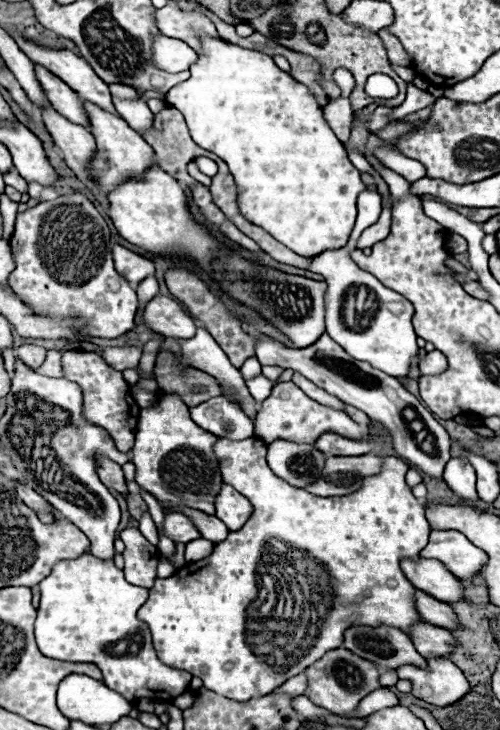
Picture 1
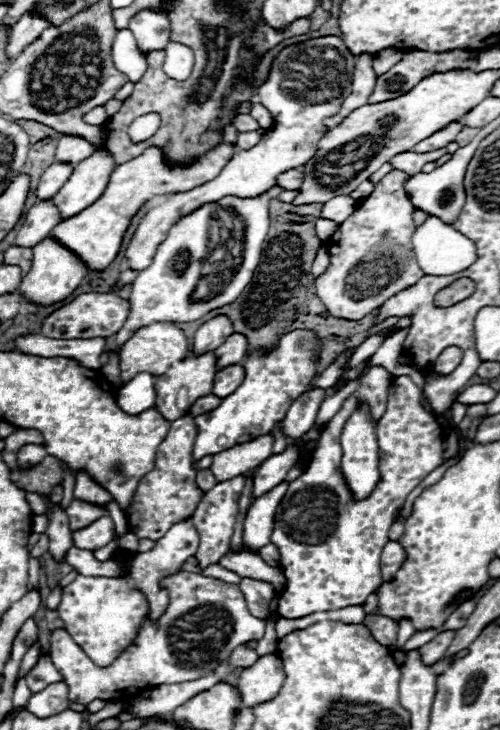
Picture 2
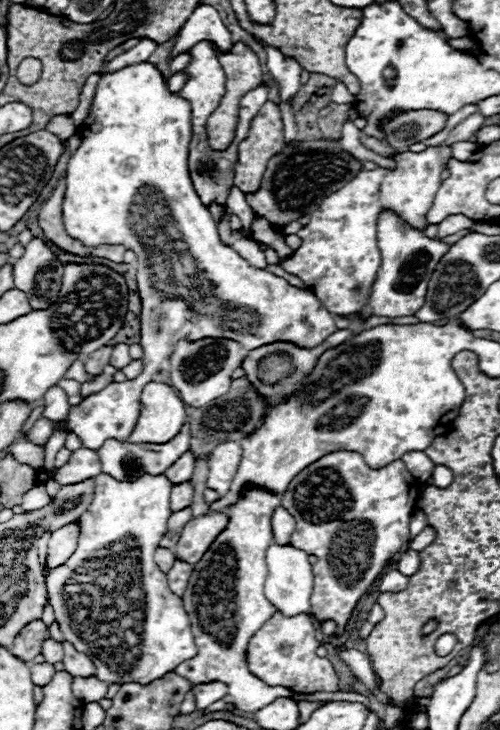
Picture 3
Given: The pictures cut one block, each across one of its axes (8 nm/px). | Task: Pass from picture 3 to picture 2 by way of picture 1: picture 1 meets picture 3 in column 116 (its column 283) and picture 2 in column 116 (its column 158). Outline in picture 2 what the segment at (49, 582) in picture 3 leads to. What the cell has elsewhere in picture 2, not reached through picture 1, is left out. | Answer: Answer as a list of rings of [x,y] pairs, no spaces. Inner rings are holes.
[[[78,574],[62,592],[58,614],[64,620],[64,628],[74,642],[90,656],[98,666],[110,666],[124,648],[128,648],[138,636],[138,628],[150,612],[148,600],[128,584],[126,578],[82,576]]]

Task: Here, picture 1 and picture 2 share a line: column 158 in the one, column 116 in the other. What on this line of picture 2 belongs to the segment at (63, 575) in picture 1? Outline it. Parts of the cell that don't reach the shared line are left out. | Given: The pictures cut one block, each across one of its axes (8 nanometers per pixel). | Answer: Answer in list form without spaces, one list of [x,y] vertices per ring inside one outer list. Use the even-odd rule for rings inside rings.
[[[192,572],[174,574],[162,584],[170,590],[170,606],[158,620],[158,626],[146,618],[134,646],[124,650],[120,658],[108,668],[96,666],[64,628],[52,632],[50,658],[68,684],[70,702],[90,704],[96,698],[126,700],[146,686],[196,680],[214,672],[218,664],[224,664],[236,646],[248,640],[264,638],[266,622],[250,616],[238,586],[216,578],[200,578]]]

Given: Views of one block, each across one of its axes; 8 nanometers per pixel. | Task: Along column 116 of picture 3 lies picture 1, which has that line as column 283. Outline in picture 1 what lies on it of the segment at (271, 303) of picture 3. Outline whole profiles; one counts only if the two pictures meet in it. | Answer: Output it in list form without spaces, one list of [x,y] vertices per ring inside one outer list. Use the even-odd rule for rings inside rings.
[[[200,36],[200,42],[202,50],[190,68],[192,76],[168,90],[166,102],[184,114],[194,142],[218,154],[230,166],[238,186],[242,216],[306,258],[346,246],[356,220],[356,196],[366,184],[348,160],[342,142],[328,126],[314,94],[280,70],[264,52],[248,50],[214,36]],[[284,382],[272,388],[272,394],[260,404],[256,422],[254,422],[254,434],[262,438],[266,444],[274,440],[288,440],[288,442],[298,442],[298,444],[314,444],[320,434],[332,430],[336,434],[342,434],[352,440],[364,440],[368,436],[368,428],[356,424],[346,412],[328,408],[324,404],[314,402],[312,398],[304,398],[304,392],[296,388],[296,384]]]

